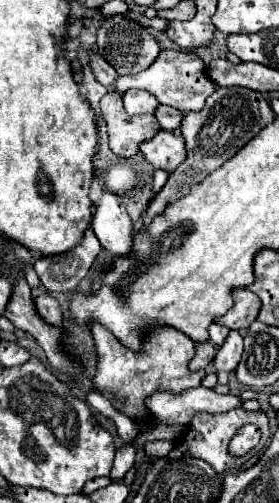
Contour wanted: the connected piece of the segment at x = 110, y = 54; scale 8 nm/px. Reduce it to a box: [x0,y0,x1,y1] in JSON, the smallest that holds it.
[98,16,160,74]

